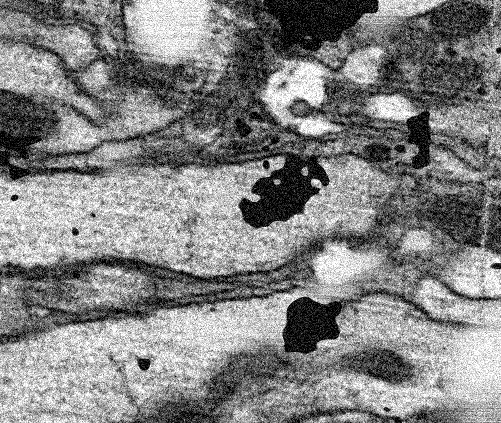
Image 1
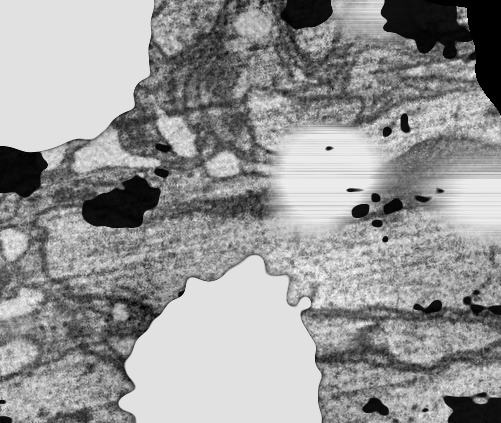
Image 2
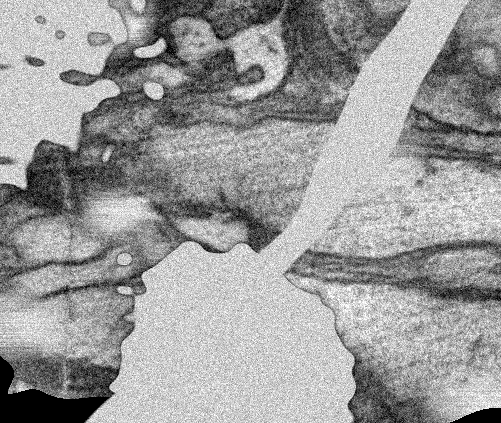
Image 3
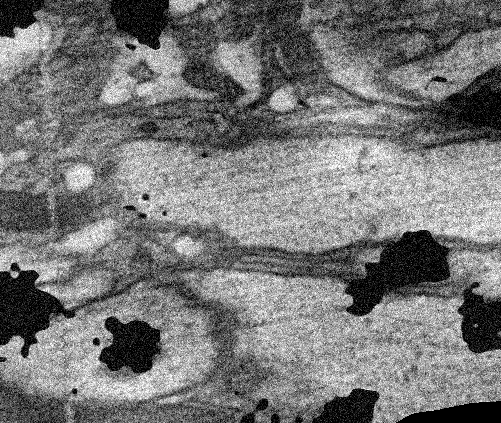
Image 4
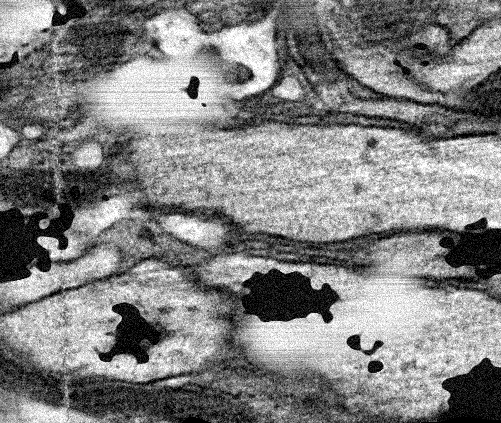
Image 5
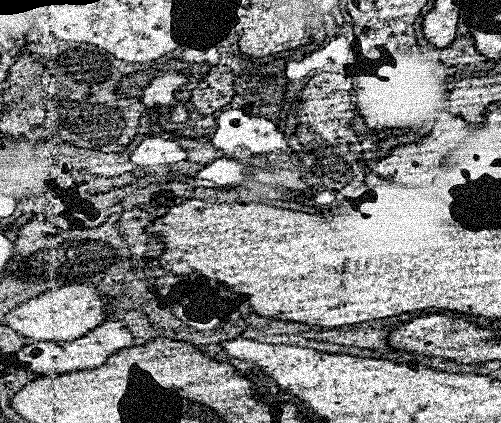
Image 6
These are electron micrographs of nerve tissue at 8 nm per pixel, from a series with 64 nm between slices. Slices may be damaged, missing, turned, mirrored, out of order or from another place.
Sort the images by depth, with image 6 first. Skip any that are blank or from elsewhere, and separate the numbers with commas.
6, 1, 3, 5, 4, 2

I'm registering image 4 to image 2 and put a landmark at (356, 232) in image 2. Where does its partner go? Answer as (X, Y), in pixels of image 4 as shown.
(419, 165)

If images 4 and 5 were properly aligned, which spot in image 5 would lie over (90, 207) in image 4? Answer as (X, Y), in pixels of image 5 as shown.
(96, 187)

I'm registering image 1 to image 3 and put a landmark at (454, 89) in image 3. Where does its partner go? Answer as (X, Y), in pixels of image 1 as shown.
(142, 100)

